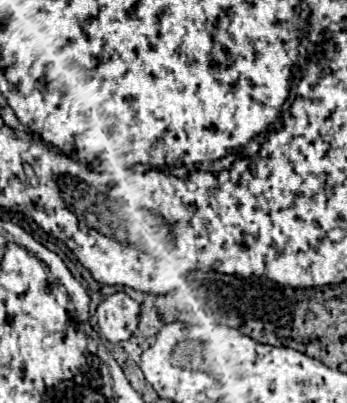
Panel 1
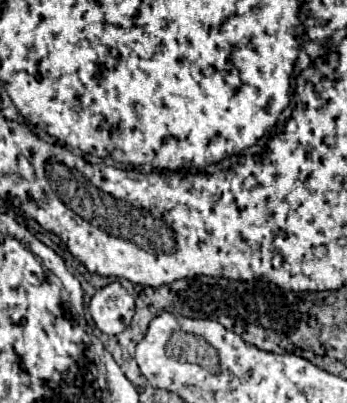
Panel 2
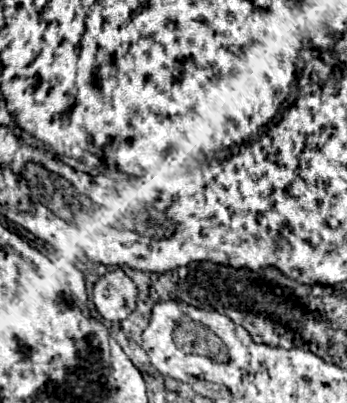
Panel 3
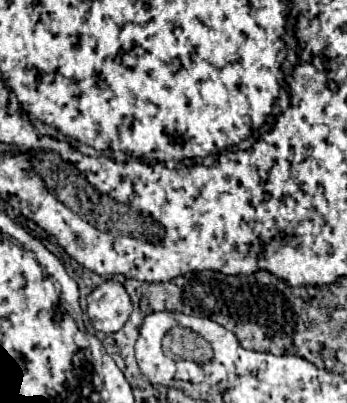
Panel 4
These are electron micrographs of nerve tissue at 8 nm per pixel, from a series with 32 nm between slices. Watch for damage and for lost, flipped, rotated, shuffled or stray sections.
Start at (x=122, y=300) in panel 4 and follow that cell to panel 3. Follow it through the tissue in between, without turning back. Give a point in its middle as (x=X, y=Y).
(x=114, y=297)

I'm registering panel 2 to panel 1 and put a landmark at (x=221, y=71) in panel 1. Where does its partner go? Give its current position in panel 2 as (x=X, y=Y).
(x=225, y=78)

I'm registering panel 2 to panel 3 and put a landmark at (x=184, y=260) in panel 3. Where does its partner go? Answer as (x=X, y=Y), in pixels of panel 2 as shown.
(x=182, y=272)

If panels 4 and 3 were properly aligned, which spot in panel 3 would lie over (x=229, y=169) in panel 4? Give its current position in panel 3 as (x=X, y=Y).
(x=238, y=159)

